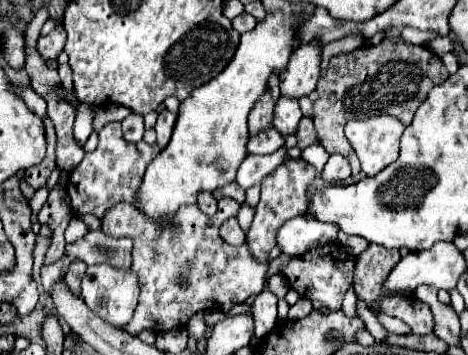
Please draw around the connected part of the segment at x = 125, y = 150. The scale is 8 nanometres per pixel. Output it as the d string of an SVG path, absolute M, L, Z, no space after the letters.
M108 122L100 130L98 146L94 152L86 152L82 162L70 172L66 192L70 196L70 206L76 214L94 214L102 218L102 214L112 208L116 202L130 202L136 206L136 186L152 162L152 158L160 152L158 146L148 146L142 142L128 142L122 136L120 122Z

